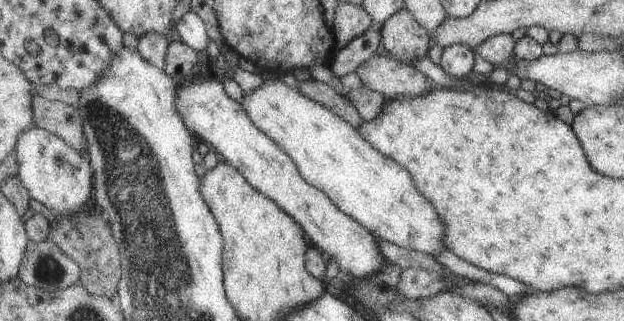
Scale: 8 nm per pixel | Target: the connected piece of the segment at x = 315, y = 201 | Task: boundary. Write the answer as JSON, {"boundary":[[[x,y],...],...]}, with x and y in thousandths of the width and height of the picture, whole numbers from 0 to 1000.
{"boundary":[[[351,234],[332,246],[309,240],[301,265],[288,259],[284,340],[300,396],[375,514],[409,589],[471,676],[494,748],[538,810],[543,841],[559,869],[582,875],[614,850],[625,813],[611,782],[603,732],[556,670],[518,592],[489,564],[473,498],[409,389],[389,321],[372,308],[362,280]]]}

